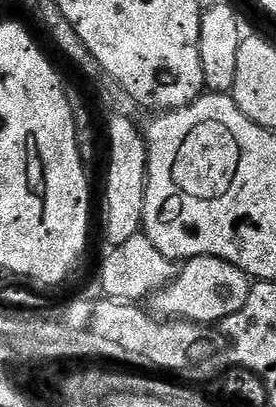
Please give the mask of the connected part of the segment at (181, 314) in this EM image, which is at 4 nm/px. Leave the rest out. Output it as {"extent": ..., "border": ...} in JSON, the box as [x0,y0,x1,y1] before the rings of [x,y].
{"extent":[150,256,250,326],"border":[[[199,256],[187,261],[181,268],[184,269],[175,273],[163,294],[151,297],[150,308],[153,313],[164,318],[191,320],[196,326],[209,326],[225,320],[230,314],[238,314],[238,310],[246,306],[250,278],[230,262],[213,256]]]}

